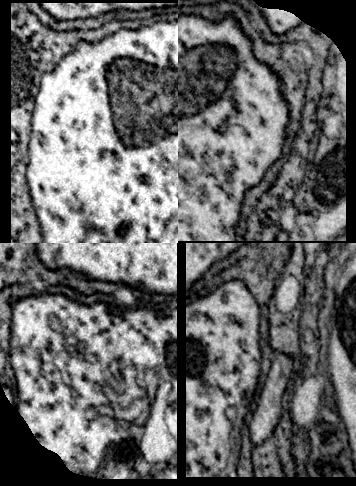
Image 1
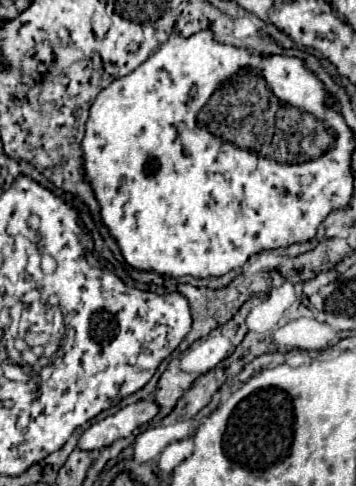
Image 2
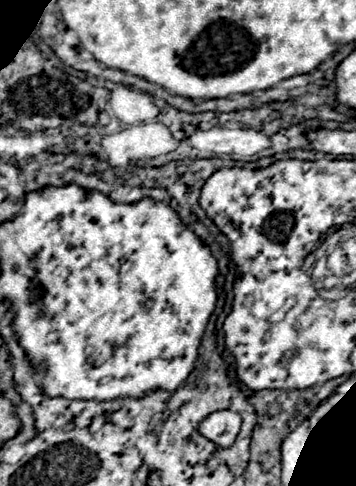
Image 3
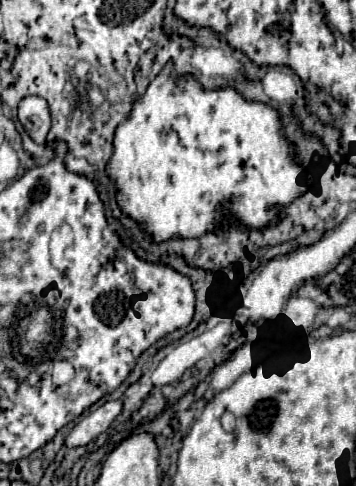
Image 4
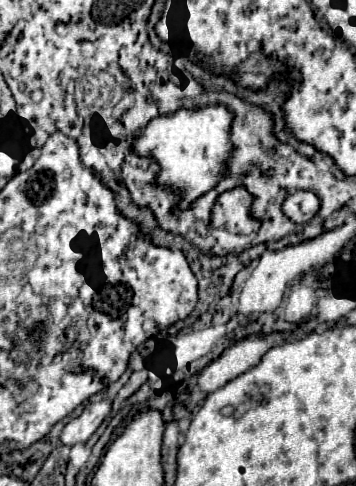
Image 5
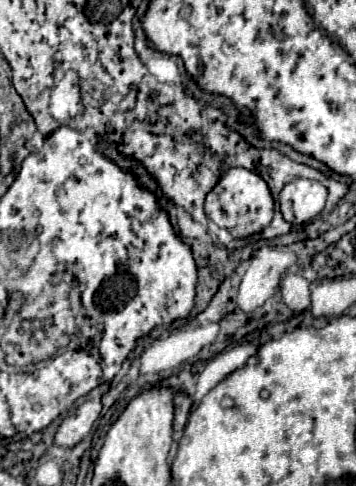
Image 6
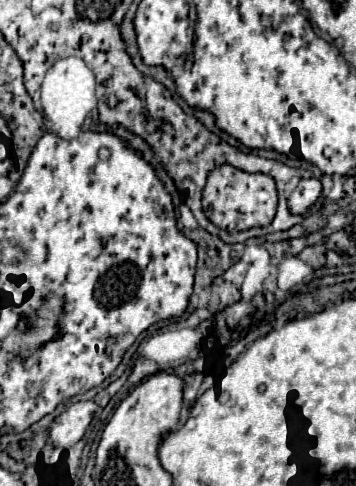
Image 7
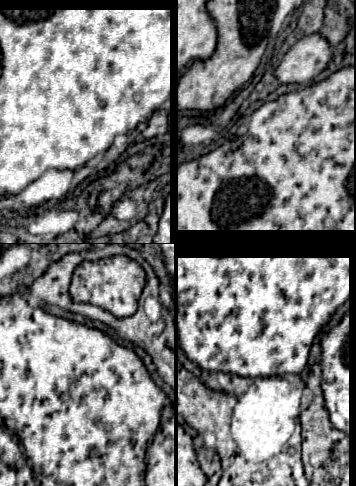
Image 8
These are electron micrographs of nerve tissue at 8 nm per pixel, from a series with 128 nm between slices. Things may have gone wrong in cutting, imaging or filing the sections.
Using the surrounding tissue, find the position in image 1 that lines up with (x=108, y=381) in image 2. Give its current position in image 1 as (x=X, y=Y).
(x=225, y=383)

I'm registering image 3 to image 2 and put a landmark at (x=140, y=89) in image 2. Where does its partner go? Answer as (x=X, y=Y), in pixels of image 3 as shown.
(x=116, y=389)

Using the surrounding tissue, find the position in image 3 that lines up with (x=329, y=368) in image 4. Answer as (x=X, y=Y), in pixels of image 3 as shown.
(x=132, y=52)

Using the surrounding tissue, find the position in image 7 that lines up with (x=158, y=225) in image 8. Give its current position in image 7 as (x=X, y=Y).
(x=192, y=269)

